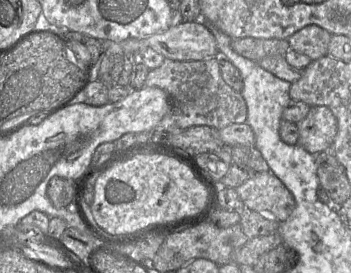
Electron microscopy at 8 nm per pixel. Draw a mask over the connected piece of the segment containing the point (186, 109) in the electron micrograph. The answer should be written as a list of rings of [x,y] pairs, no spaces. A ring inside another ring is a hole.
[[[215,57],[201,61],[176,61],[165,58],[160,67],[149,71],[145,86],[158,87],[164,90],[171,101],[170,112],[161,120],[155,130],[175,132],[194,126],[209,126],[220,130],[230,124],[246,122],[246,102],[241,93],[234,91],[223,80],[220,73],[219,62]]]

